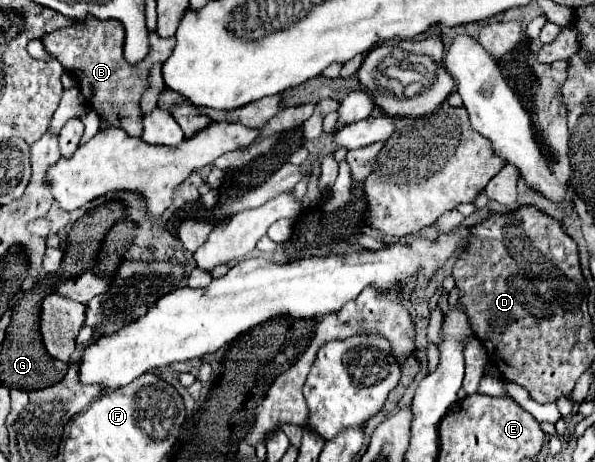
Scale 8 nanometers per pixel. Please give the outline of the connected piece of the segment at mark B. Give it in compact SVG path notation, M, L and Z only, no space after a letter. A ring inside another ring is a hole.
M87 17L85 21L77 21L69 27L43 35L41 43L43 43L45 51L65 67L65 71L69 71L77 77L83 97L97 111L101 121L105 121L109 127L123 129L129 137L139 137L141 135L139 101L147 89L149 69L157 61L163 63L175 47L173 37L161 39L157 33L151 33L149 37L151 37L151 51L147 55L147 65L141 65L141 69L129 67L123 59L125 31L123 31L121 23L117 23L117 19L99 21L99 19Z

